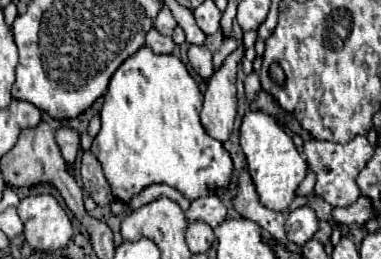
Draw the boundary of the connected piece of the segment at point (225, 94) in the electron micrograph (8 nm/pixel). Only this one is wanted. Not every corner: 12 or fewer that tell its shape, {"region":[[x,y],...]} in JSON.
{"region":[[230,53],[208,79],[200,121],[222,143],[236,119],[236,67]]}

